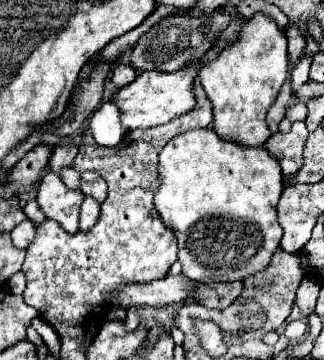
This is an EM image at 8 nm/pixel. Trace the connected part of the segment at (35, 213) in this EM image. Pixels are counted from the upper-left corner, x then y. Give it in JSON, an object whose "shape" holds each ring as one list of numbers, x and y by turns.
{"shape":[[29,201,29,203,23,207,23,211,25,211,27,219,31,219,35,225,39,225,39,223,43,223,43,221,45,221,45,215,41,213,41,209,39,209,37,201]]}

